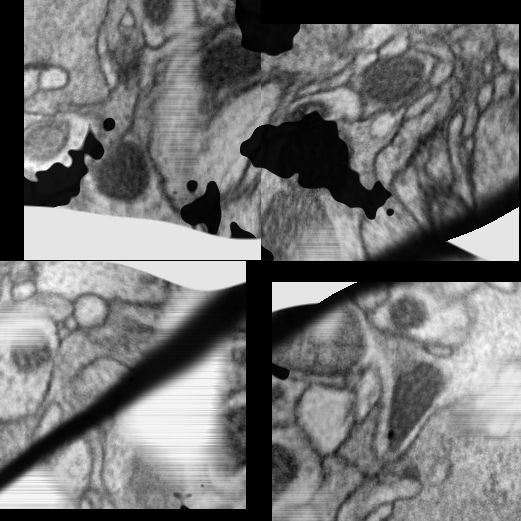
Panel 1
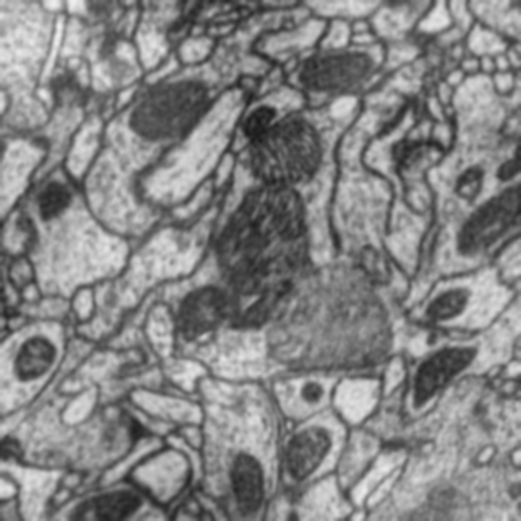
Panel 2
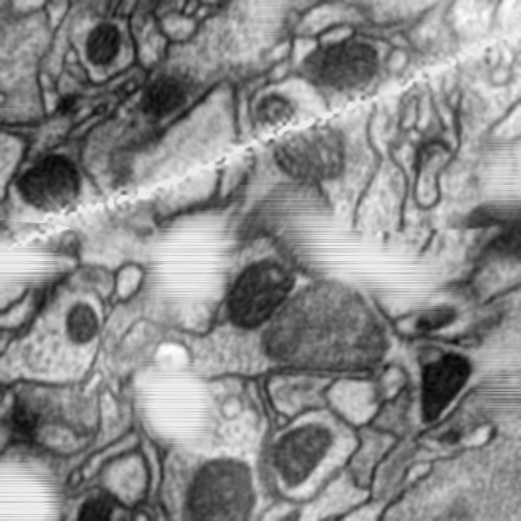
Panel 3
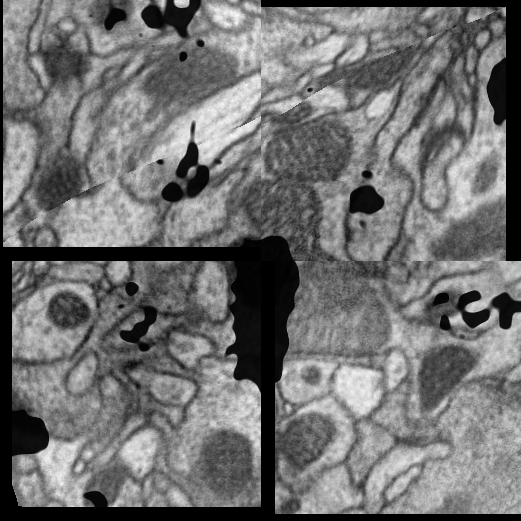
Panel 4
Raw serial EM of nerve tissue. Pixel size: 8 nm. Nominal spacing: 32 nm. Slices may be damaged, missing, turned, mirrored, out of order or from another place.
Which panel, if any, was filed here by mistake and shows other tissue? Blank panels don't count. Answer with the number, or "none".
none

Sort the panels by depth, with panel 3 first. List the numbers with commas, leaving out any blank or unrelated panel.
3, 1, 4, 2

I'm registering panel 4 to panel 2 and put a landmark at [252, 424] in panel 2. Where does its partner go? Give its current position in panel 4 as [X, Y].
[244, 402]

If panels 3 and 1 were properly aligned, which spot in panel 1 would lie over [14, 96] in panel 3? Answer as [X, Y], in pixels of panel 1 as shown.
[77, 73]

